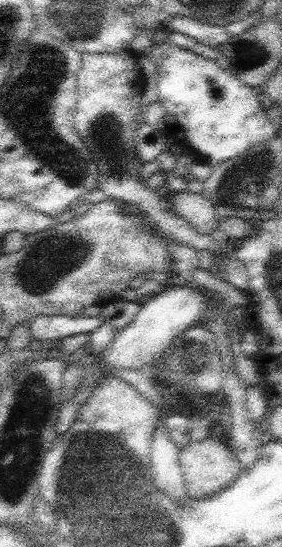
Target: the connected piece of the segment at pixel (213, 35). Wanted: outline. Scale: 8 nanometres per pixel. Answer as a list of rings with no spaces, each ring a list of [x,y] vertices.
[[[174,16],[174,18],[170,18],[169,30],[187,34],[198,40],[198,42],[219,48],[221,44],[224,44],[231,38],[230,33],[226,31],[224,26],[198,22],[198,20],[192,20],[188,16]]]

